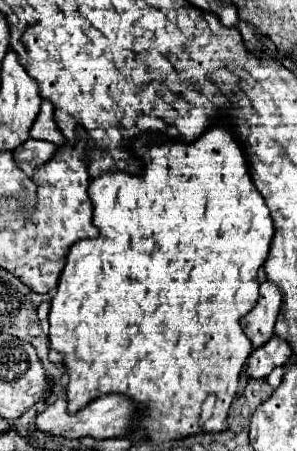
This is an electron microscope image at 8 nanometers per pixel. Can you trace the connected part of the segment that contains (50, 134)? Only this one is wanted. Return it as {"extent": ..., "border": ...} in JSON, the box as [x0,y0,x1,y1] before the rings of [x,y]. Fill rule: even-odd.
{"extent":[31,101,65,147],"border":[[[43,101],[41,103],[41,111],[31,127],[31,137],[33,139],[41,139],[41,141],[49,141],[49,143],[55,143],[61,147],[61,143],[65,143],[65,137],[63,133],[59,131],[59,127],[55,125],[55,119],[53,119],[53,105],[49,101]]]}

